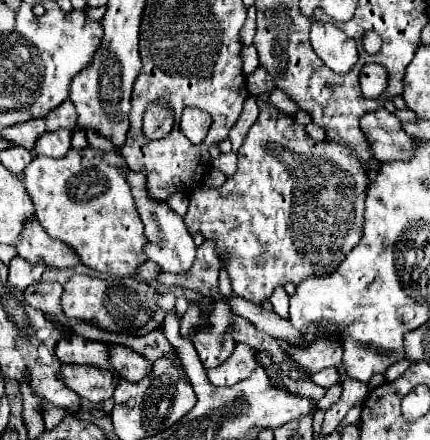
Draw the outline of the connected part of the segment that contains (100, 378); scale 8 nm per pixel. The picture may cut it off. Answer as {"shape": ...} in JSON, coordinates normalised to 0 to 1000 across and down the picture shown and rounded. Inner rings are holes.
{"shape":[[[144,827],[140,845],[130,855],[153,873],[153,882],[163,882],[186,905],[200,905],[219,918],[260,905],[265,882],[270,882],[260,850],[251,841],[237,841],[223,832]]]}

